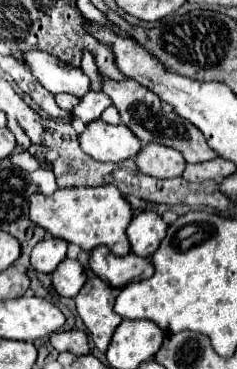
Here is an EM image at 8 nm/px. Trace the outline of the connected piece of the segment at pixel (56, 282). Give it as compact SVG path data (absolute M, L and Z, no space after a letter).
M64 259L58 269L52 273L52 285L62 297L76 297L86 281L84 267L78 261Z

